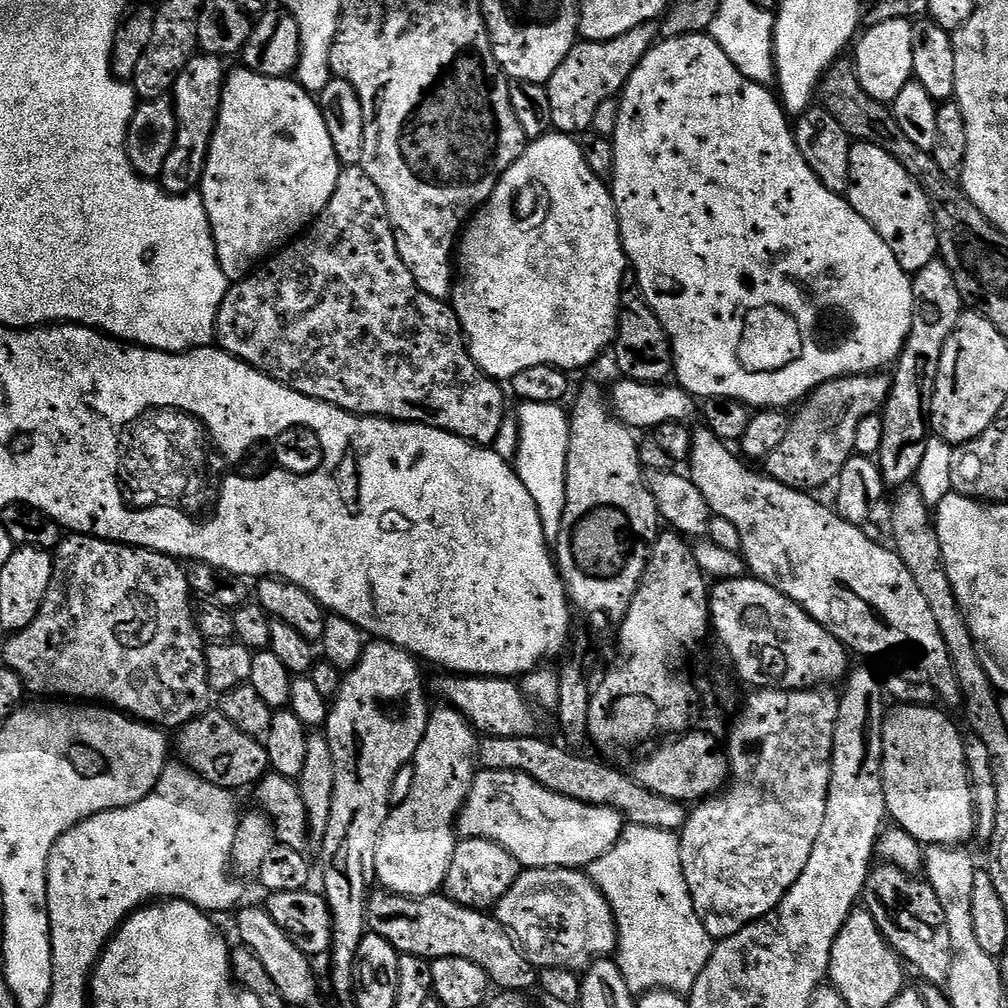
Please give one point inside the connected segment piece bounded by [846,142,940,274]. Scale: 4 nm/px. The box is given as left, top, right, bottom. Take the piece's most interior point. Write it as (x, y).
(880, 188)

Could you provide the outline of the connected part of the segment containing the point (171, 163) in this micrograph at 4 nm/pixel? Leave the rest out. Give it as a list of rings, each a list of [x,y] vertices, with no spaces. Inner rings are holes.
[[[197,54],[191,56],[182,66],[182,74],[178,74],[176,85],[170,93],[176,117],[178,118],[178,134],[174,142],[174,150],[170,150],[170,158],[166,158],[166,166],[162,166],[159,185],[171,196],[185,196],[188,192],[199,189],[202,174],[206,170],[206,158],[210,150],[212,135],[220,117],[220,107],[224,98],[226,83],[225,61],[219,56]]]

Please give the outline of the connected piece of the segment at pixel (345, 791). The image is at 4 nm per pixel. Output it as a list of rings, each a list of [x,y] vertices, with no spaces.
[[[373,639],[371,642],[365,643],[364,653],[358,662],[358,666],[347,669],[344,681],[340,684],[340,689],[336,692],[336,700],[331,701],[328,710],[328,722],[326,725],[326,735],[328,745],[330,746],[330,754],[334,754],[334,806],[330,806],[330,826],[326,826],[326,834],[320,848],[320,876],[324,879],[324,888],[322,887],[322,895],[328,904],[328,910],[332,915],[332,947],[330,949],[330,957],[332,956],[332,988],[336,991],[336,996],[342,1003],[351,1005],[354,1000],[356,991],[356,955],[358,954],[358,946],[362,946],[362,938],[366,935],[366,925],[368,923],[368,897],[370,895],[370,887],[368,888],[368,880],[370,881],[376,875],[376,867],[374,866],[374,854],[378,850],[378,838],[382,834],[382,826],[386,822],[390,811],[390,786],[394,782],[394,774],[398,774],[398,770],[402,766],[412,763],[412,757],[415,756],[418,746],[422,742],[422,734],[426,734],[426,726],[430,715],[430,707],[428,708],[429,693],[426,691],[426,676],[420,673],[422,667],[421,661],[417,659],[413,653],[408,652],[405,648],[394,646],[385,640]]]

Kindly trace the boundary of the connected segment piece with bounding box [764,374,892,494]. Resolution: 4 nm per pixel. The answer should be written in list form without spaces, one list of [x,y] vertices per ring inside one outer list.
[[[888,374],[840,376],[818,385],[795,409],[796,416],[794,412],[786,438],[778,445],[778,450],[774,450],[764,461],[765,473],[773,480],[809,494],[815,493],[815,488],[823,484],[831,485],[840,475],[842,466],[846,466],[855,453],[858,422],[877,415],[888,401],[891,389],[892,377]]]

